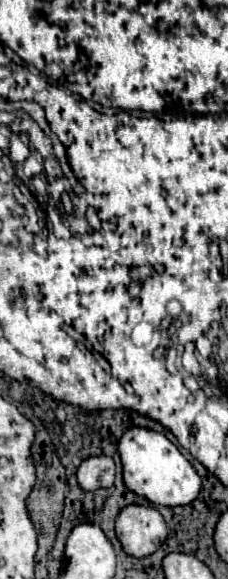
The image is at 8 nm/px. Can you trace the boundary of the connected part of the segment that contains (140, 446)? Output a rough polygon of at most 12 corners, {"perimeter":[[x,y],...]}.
{"perimeter":[[162,433],[118,439],[124,485],[154,505],[188,505],[200,475]]}

